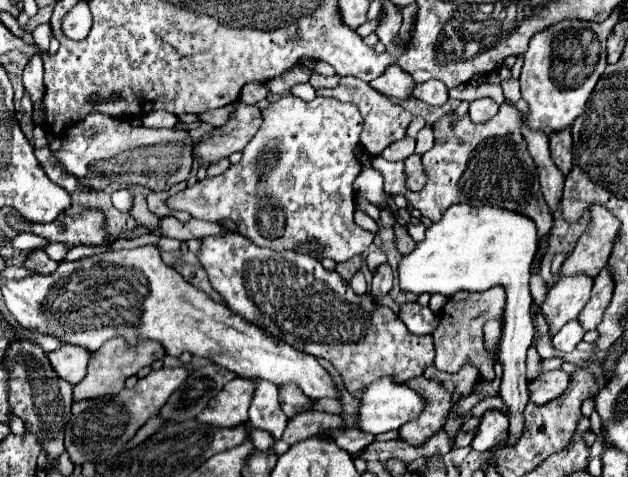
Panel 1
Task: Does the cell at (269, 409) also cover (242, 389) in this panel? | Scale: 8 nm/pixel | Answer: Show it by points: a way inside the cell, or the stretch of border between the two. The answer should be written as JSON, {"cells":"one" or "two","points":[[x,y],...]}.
{"cells":"two","points":[[248,423],[248,409],[251,405],[251,400],[253,399],[254,392],[254,383],[252,383],[251,380]]}

